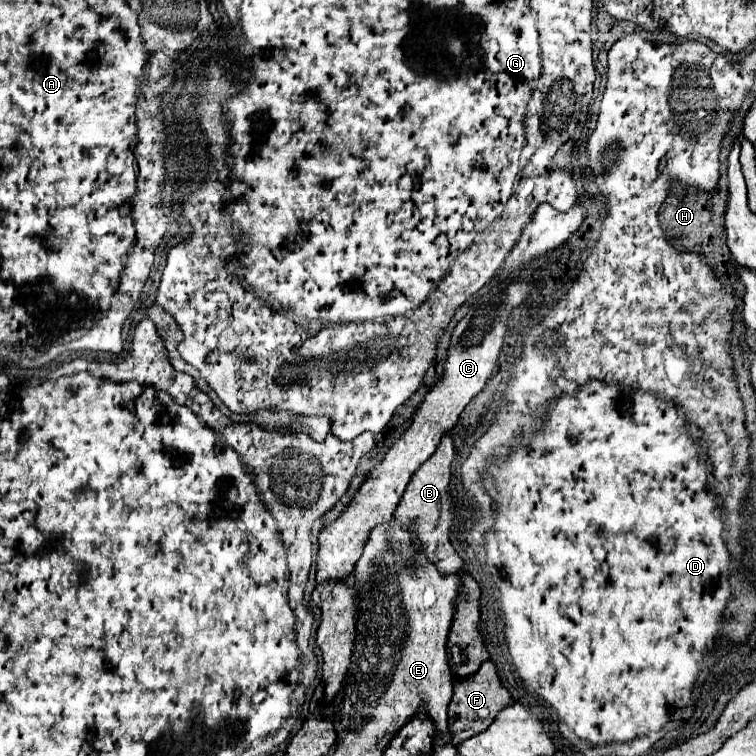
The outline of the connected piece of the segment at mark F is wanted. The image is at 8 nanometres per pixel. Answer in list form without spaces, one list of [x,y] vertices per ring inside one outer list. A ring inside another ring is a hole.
[[[484,661],[474,677],[454,679],[454,695],[448,705],[448,727],[452,733],[452,745],[460,745],[468,737],[490,727],[496,713],[500,713],[504,707],[508,707],[512,703],[514,703],[514,697],[498,679],[496,665],[492,661]]]

